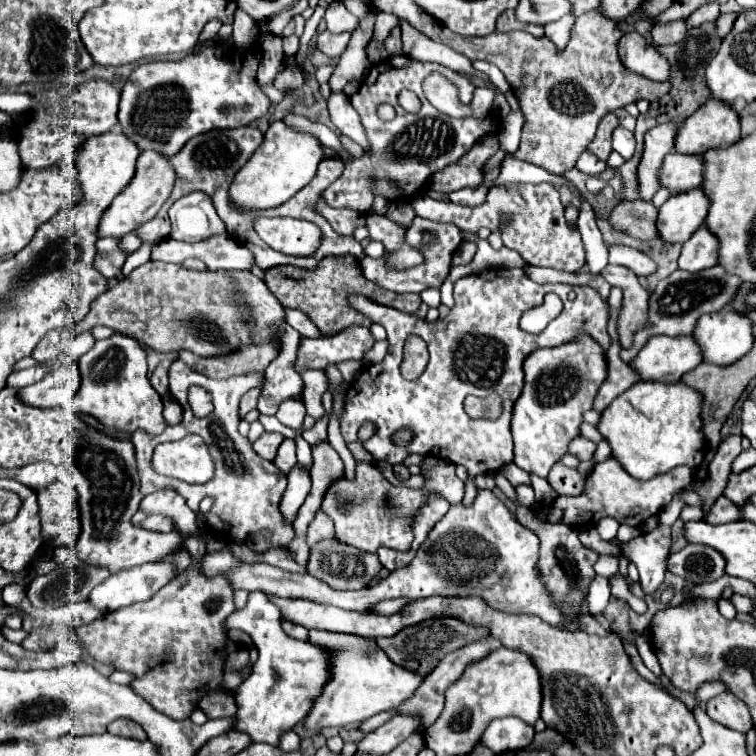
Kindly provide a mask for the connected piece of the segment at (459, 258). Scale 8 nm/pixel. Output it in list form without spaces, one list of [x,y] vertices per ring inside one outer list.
[[[467,242],[464,248],[459,248],[452,259],[452,266],[469,264],[477,251],[475,242]]]

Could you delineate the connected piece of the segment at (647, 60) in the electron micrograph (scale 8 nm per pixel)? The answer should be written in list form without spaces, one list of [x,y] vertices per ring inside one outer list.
[[[636,31],[626,33],[622,41],[618,41],[618,57],[622,57],[622,65],[632,73],[652,81],[668,81],[668,61]]]

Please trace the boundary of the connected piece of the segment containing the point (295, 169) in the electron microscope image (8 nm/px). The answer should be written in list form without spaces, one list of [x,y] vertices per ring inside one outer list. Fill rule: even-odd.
[[[284,121],[270,123],[262,145],[254,151],[250,161],[236,173],[230,185],[230,199],[238,211],[262,211],[286,203],[296,191],[310,183],[318,163],[324,159],[320,141],[308,133],[290,129]]]

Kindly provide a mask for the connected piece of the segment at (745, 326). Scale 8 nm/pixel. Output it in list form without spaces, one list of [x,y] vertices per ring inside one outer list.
[[[730,311],[702,315],[694,327],[694,339],[702,349],[704,363],[726,367],[752,349],[752,323]]]

